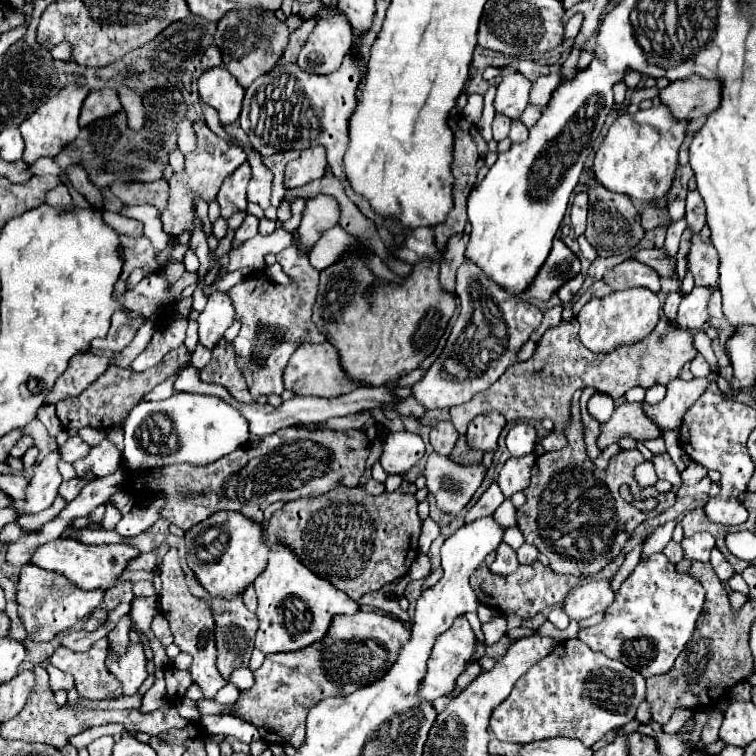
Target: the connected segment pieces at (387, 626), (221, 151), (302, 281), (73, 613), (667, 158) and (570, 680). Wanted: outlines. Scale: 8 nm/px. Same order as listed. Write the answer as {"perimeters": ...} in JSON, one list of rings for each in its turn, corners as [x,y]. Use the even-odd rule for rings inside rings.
{"perimeters":[[[[356,612],[352,616],[342,614],[334,618],[330,624],[330,630],[326,632],[326,638],[322,642],[314,642],[314,646],[306,646],[306,650],[298,652],[278,652],[266,656],[264,664],[254,672],[254,686],[248,690],[242,690],[238,700],[232,706],[220,706],[214,700],[198,700],[198,708],[202,714],[218,714],[222,710],[230,710],[234,716],[252,722],[260,732],[260,738],[266,744],[292,744],[294,748],[302,746],[306,736],[306,714],[312,706],[316,706],[322,698],[330,696],[346,696],[354,690],[360,690],[364,686],[370,686],[370,682],[376,682],[394,666],[394,660],[398,658],[398,650],[402,644],[406,644],[410,638],[410,630],[404,626],[402,620],[390,614],[380,612]]],[[[196,120],[194,124],[196,136],[198,136],[198,148],[186,156],[186,172],[184,174],[174,174],[170,184],[170,200],[166,210],[162,212],[162,224],[164,230],[170,234],[180,234],[184,230],[192,230],[192,220],[194,220],[194,196],[202,196],[204,200],[212,200],[220,186],[222,180],[232,174],[240,164],[246,162],[246,154],[242,148],[234,144],[226,144],[226,140],[218,138],[204,120]]],[[[288,246],[280,254],[276,254],[278,264],[284,268],[286,274],[292,276],[290,286],[280,286],[274,280],[270,280],[262,272],[252,272],[248,278],[244,278],[240,284],[236,284],[232,290],[228,290],[230,298],[236,306],[236,318],[242,320],[240,334],[234,338],[234,348],[238,356],[238,366],[248,382],[248,390],[252,398],[266,394],[282,394],[284,382],[282,382],[282,370],[286,368],[288,358],[292,352],[304,344],[304,342],[324,342],[324,334],[318,332],[318,328],[312,324],[312,306],[316,300],[318,290],[318,270],[314,270],[308,262],[308,256],[302,254],[296,246]],[[260,336],[266,338],[270,344],[270,352],[264,358],[254,356]],[[258,368],[258,370],[254,370]]],[[[28,562],[20,570],[16,600],[18,616],[30,638],[36,642],[50,642],[58,634],[84,620],[92,610],[96,610],[102,604],[104,594],[102,590],[78,590],[74,582],[66,582],[66,578],[62,578],[60,574],[50,574],[48,570],[42,570],[40,566]]],[[[652,106],[636,114],[622,114],[608,128],[606,138],[596,150],[592,170],[596,178],[614,192],[628,194],[642,202],[656,202],[670,194],[678,168],[678,150],[684,142],[690,120],[678,122],[666,106]]],[[[578,638],[562,640],[546,658],[518,678],[510,696],[494,708],[490,728],[502,742],[526,744],[562,736],[578,738],[586,746],[592,746],[606,732],[628,724],[644,694],[644,678],[636,670],[594,652]]]]}

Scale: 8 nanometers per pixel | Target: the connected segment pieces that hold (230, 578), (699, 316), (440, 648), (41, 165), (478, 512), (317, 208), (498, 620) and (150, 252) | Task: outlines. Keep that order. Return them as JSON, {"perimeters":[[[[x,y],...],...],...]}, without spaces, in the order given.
{"perimeters":[[[[220,510],[186,532],[188,566],[212,596],[232,598],[244,592],[246,586],[250,586],[266,568],[270,546],[264,540],[264,534],[264,522],[250,522],[250,518],[242,518],[242,514]]],[[[694,286],[694,290],[682,298],[676,324],[682,328],[694,328],[694,330],[702,328],[708,322],[708,302],[714,290],[716,288],[712,286]]],[[[458,616],[458,618],[454,620],[454,624],[452,624],[446,632],[442,632],[442,634],[436,638],[436,642],[434,642],[432,654],[430,654],[430,658],[428,658],[428,672],[426,672],[426,676],[422,678],[422,686],[418,688],[418,696],[432,702],[432,700],[436,700],[436,698],[446,696],[448,692],[452,692],[454,686],[456,686],[456,678],[458,678],[458,676],[464,672],[464,668],[466,668],[464,664],[466,664],[466,662],[472,658],[472,654],[474,654],[474,642],[476,642],[476,638],[474,638],[474,632],[472,632],[468,620],[466,620],[464,616]]],[[[40,158],[38,162],[34,162],[34,166],[30,166],[30,172],[36,176],[46,176],[46,174],[60,174],[60,168],[56,166],[54,158]]],[[[494,482],[494,484],[480,496],[480,500],[468,510],[466,522],[472,522],[474,518],[482,518],[482,516],[494,514],[494,510],[502,504],[502,500],[504,500],[502,490],[500,490],[500,486]]],[[[320,194],[316,198],[310,198],[306,202],[306,210],[302,214],[302,222],[300,222],[300,238],[304,242],[304,246],[314,246],[320,236],[334,228],[340,220],[340,204],[336,202],[334,196],[326,196]]],[[[498,612],[496,618],[494,618],[492,622],[481,625],[481,630],[484,632],[484,636],[486,636],[486,644],[498,642],[498,640],[504,636],[504,632],[506,632],[506,620],[504,620],[504,614]]],[[[120,236],[122,238],[122,246],[125,262],[119,279],[123,282],[127,281],[128,273],[131,268],[156,268],[154,256],[156,251],[152,243],[145,236],[138,238],[130,238],[130,236]]]]}

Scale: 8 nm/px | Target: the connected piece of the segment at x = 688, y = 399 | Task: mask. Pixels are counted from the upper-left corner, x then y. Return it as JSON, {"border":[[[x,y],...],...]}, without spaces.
{"border":[[[680,376],[674,378],[668,384],[668,394],[662,402],[656,406],[644,406],[646,414],[662,428],[678,428],[686,410],[698,400],[698,396],[712,384],[716,382],[718,376],[706,376],[706,378],[692,378],[692,380],[682,380]]]}

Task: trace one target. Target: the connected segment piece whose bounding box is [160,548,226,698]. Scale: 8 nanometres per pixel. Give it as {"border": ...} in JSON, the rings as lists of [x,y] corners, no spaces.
{"border":[[[170,548],[160,564],[160,578],[162,578],[162,596],[160,596],[160,610],[162,616],[170,622],[170,630],[174,634],[174,644],[180,646],[182,652],[192,654],[192,666],[190,674],[194,682],[202,688],[204,698],[212,698],[224,684],[226,680],[216,668],[216,640],[214,640],[214,616],[210,610],[210,604],[204,602],[202,598],[196,598],[186,580],[184,580],[184,570],[180,568],[180,556],[178,548]]]}

